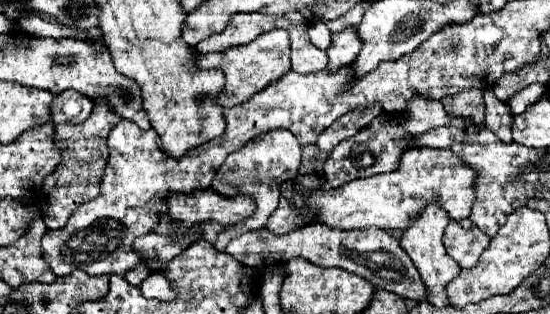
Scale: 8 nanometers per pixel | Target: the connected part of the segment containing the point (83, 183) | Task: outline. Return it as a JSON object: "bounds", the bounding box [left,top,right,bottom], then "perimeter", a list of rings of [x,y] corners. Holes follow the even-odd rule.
{"bounds":[41,99,121,229],"perimeter":[[[103,99],[95,101],[91,117],[83,125],[55,125],[55,145],[61,151],[61,163],[55,167],[51,175],[43,179],[41,193],[43,193],[43,219],[49,223],[47,229],[61,229],[69,215],[77,209],[77,205],[91,201],[99,195],[99,183],[105,171],[105,161],[109,157],[107,153],[107,137],[113,125],[117,125],[121,117],[117,117]],[[83,157],[97,157],[97,171],[91,165],[91,161]]]}

